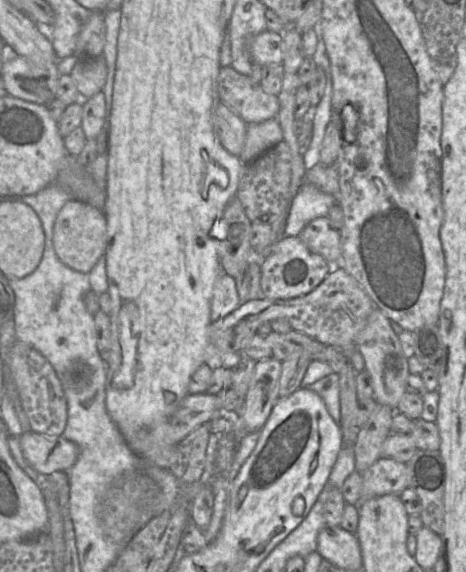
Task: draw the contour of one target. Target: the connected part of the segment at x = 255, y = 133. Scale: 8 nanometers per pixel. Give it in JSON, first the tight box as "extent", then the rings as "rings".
{"extent":[238,119,283,165],"rings":[[[276,119],[246,126],[245,142],[238,156],[245,165],[283,140],[283,133]]]}

